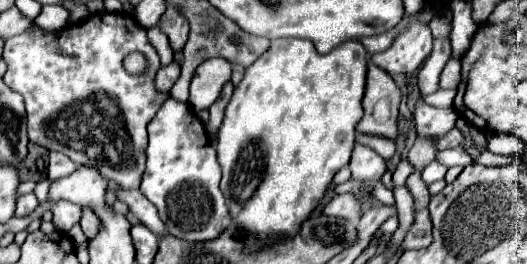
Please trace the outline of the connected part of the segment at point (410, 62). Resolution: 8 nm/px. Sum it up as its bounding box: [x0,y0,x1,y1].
[372,24,432,76]

